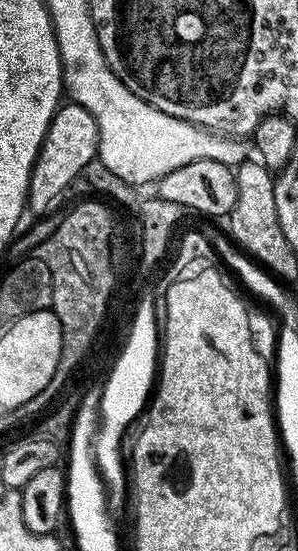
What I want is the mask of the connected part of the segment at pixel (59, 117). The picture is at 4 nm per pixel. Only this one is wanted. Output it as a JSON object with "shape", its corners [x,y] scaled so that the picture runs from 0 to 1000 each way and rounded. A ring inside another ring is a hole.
{"shape":[[[245,181],[211,183],[181,205],[154,252],[107,305],[97,379],[128,388],[148,387],[208,350],[218,354],[232,347],[242,327],[255,327],[285,310],[289,299],[326,287],[329,234],[309,203]]]}

